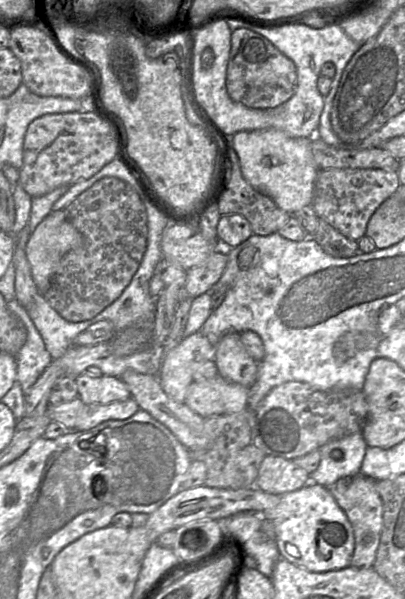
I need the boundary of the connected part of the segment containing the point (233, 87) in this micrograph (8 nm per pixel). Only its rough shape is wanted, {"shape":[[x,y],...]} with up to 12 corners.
{"shape":[[248,28],[231,33],[226,89],[273,109],[296,86],[294,63]]}

